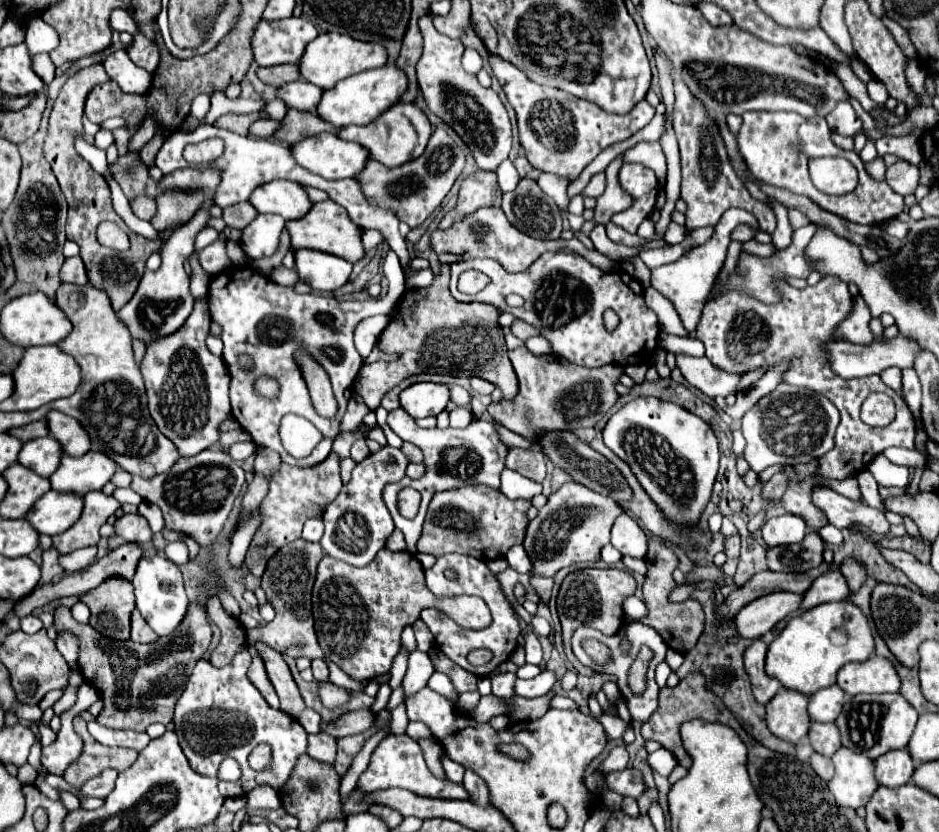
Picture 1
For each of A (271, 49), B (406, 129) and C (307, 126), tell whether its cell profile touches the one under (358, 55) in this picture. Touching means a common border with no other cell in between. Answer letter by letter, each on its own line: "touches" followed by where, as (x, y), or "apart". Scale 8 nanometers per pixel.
A: touches (306, 46)
B: apart
C: apart

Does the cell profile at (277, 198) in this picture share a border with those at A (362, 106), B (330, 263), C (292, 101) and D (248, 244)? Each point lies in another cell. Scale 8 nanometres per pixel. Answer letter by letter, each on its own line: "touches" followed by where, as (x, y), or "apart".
A: apart
B: apart
C: apart
D: touches (273, 213)

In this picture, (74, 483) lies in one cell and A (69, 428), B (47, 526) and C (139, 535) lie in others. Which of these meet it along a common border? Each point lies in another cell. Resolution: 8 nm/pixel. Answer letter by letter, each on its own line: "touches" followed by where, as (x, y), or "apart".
A: touches (75, 455)
B: touches (67, 491)
C: apart

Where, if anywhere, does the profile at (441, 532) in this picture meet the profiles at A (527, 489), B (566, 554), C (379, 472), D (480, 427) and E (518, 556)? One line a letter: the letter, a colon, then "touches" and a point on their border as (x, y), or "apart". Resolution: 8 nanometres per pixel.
A: touches (512, 499)
B: touches (525, 532)
C: apart
D: touches (444, 490)
E: touches (511, 547)

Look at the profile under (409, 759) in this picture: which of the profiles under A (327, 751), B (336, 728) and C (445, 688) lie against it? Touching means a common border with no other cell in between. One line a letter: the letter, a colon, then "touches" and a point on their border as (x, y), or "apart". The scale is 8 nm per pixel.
A: apart
B: apart
C: apart

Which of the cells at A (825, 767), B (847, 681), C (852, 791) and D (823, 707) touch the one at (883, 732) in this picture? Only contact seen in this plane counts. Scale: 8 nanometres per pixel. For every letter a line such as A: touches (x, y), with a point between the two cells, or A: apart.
A: apart
B: touches (873, 693)
C: touches (858, 752)
D: touches (841, 711)

